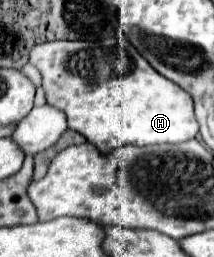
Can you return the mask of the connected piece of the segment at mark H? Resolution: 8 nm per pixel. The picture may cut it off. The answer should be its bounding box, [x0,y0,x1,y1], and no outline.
[30,38,198,152]

